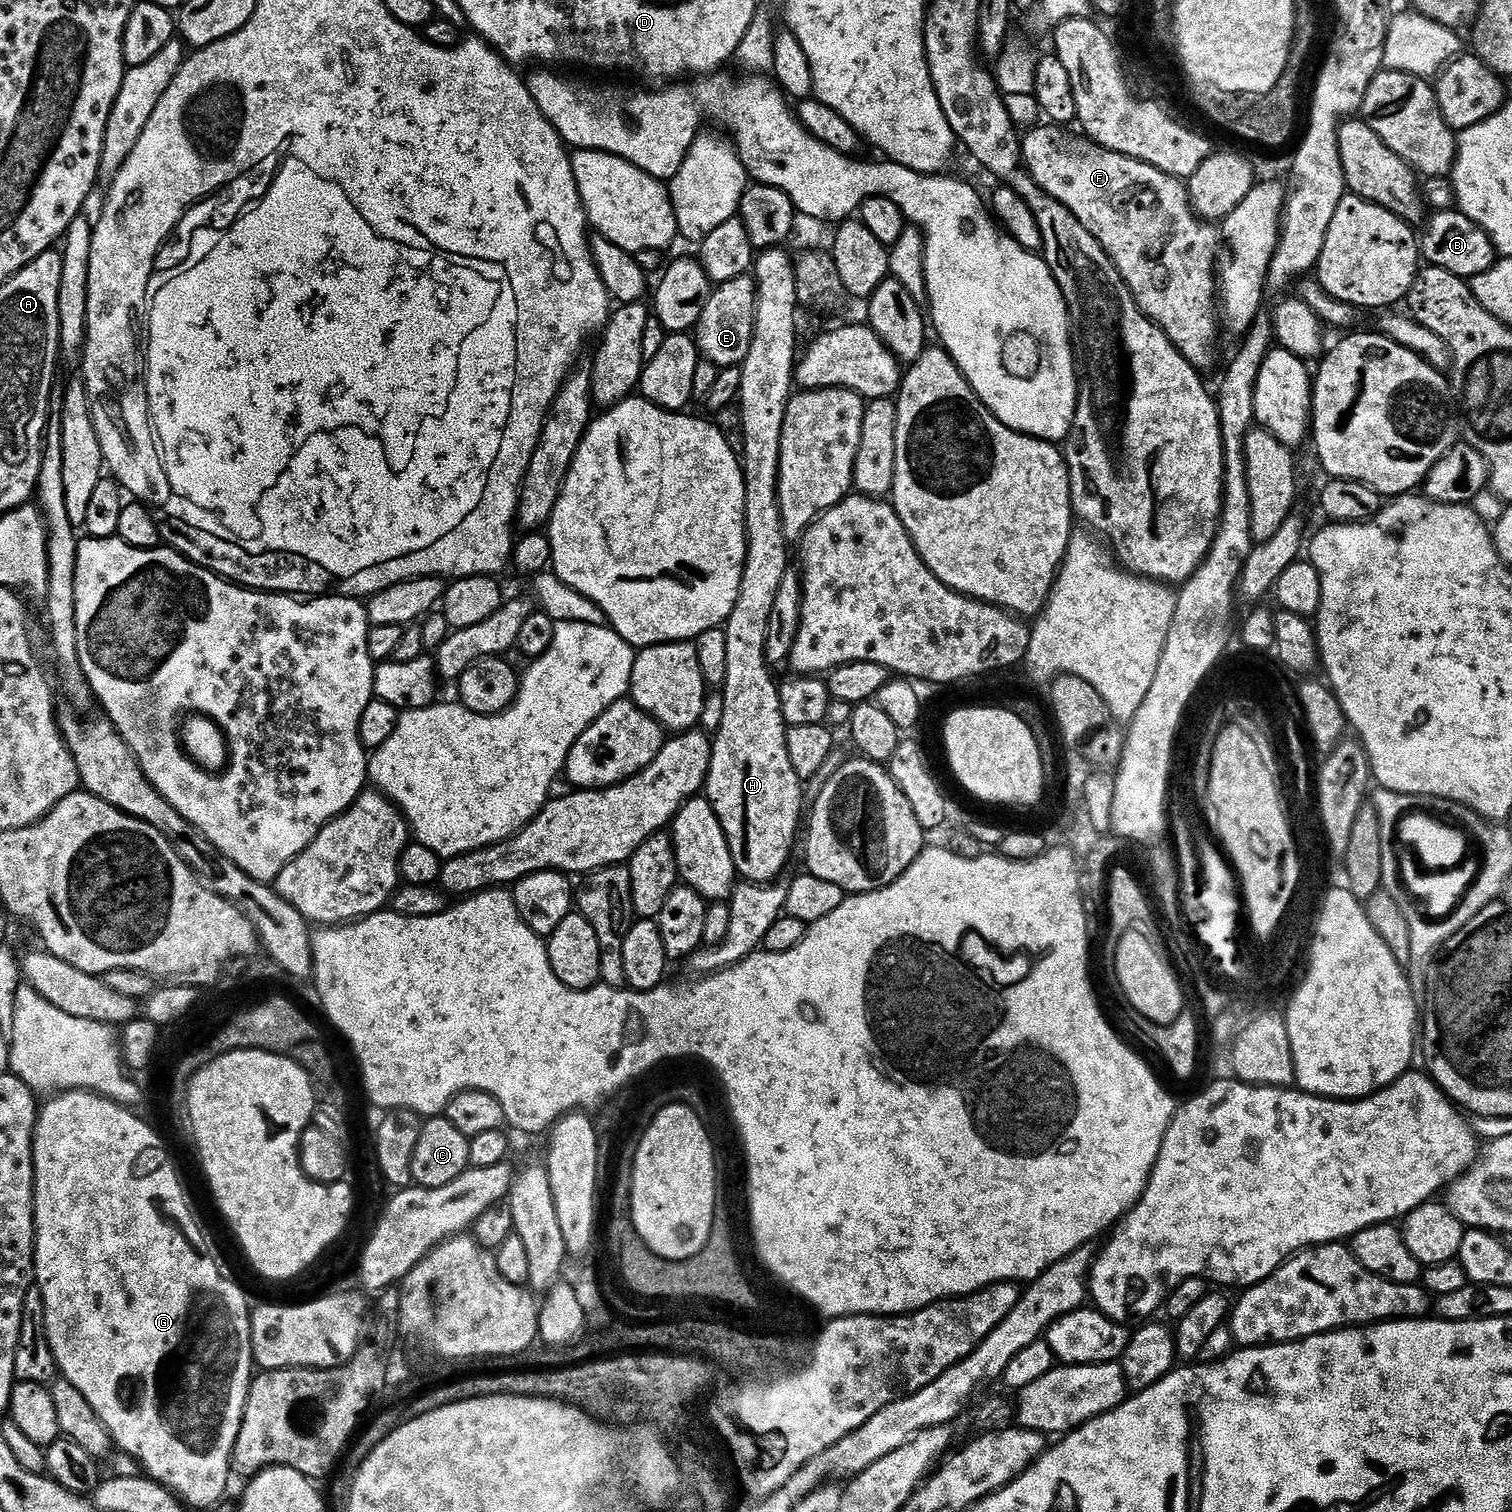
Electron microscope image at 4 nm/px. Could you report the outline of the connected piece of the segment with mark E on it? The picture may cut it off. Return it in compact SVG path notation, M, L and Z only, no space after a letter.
M751 275L739 276L725 284L715 285L712 297L702 310L702 318L694 329L694 339L701 357L714 362L721 370L743 364L746 354L750 354L755 321L756 282Z

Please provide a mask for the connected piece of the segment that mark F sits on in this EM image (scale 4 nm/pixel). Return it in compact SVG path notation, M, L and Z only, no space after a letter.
M1044 127L1048 128L1036 128L1029 136L1023 137L1020 146L1023 167L1028 169L1028 173L1034 178L1034 182L1038 182L1038 186L1043 192L1050 194L1058 202L1062 202L1062 206L1066 206L1070 210L1070 214L1074 214L1074 218L1078 218L1078 222L1082 222L1082 226L1086 226L1086 230L1090 230L1090 234L1094 234L1094 238L1100 241L1106 254L1114 262L1118 274L1122 274L1126 286L1132 291L1132 297L1136 299L1138 307L1163 330L1166 338L1170 338L1170 342L1184 355L1186 362L1190 362L1198 370L1210 367L1216 360L1216 339L1219 338L1220 332L1222 333L1221 325L1218 323L1218 253L1222 236L1217 225L1197 216L1196 211L1192 208L1192 197L1188 195L1188 185L1181 177L1166 174L1141 160L1135 160L1117 152L1108 152L1091 142L1085 143L1086 146L1083 148L1080 144L1060 140L1061 129L1059 127Z

